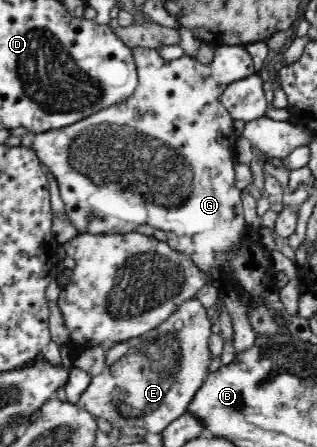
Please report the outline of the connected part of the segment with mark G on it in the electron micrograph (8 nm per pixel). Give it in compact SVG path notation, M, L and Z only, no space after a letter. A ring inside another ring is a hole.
M222 45L221 47L215 47L215 54L213 60L209 64L202 64L194 57L188 57L185 54L179 58L166 62L164 58L160 57L160 54L154 48L144 48L143 46L132 46L132 57L134 57L134 63L136 63L136 70L138 73L138 84L122 102L118 104L112 104L108 108L94 112L70 126L64 128L58 128L54 131L41 132L34 138L33 150L36 152L38 159L40 159L44 165L50 169L50 172L56 177L58 181L60 196L64 203L64 209L66 215L70 217L71 223L76 228L79 228L82 232L88 232L93 235L115 235L120 233L132 232L136 227L141 224L148 224L154 229L163 230L167 237L167 243L176 249L178 252L188 255L193 263L202 270L207 276L214 287L217 289L217 298L220 306L226 307L228 314L230 315L230 321L232 321L233 328L233 343L237 352L244 350L244 348L250 348L250 344L254 341L256 334L285 334L285 330L288 326L283 322L281 317L274 313L272 310L268 310L262 305L260 296L264 290L270 290L270 288L280 287L280 280L277 278L276 270L270 261L270 252L266 249L262 249L262 246L258 244L258 238L252 238L248 233L244 233L248 230L246 222L244 221L244 210L242 207L242 200L240 192L235 185L235 168L236 160L235 156L235 133L234 133L234 119L226 113L224 105L221 101L222 93L226 90L226 87L232 82L242 80L247 76L256 74L255 64L250 56L250 53L246 51L246 48L242 45ZM233 248L233 255L229 261L222 261L226 250ZM242 287L246 290L246 294L253 296L255 303L253 309L249 309L248 305L244 303L240 297L238 297L235 288Z

